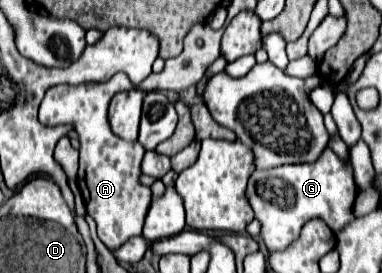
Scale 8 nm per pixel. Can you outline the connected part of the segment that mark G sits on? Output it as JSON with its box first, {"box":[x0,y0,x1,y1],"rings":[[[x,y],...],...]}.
{"box":[247,148,357,252],"rings":[[[331,148],[311,164],[287,164],[273,170],[255,170],[247,184],[247,200],[261,224],[261,240],[269,252],[287,248],[311,218],[321,218],[333,232],[339,232],[353,220],[351,208],[355,196],[357,186],[353,182],[351,163],[349,160],[341,162]]]}

